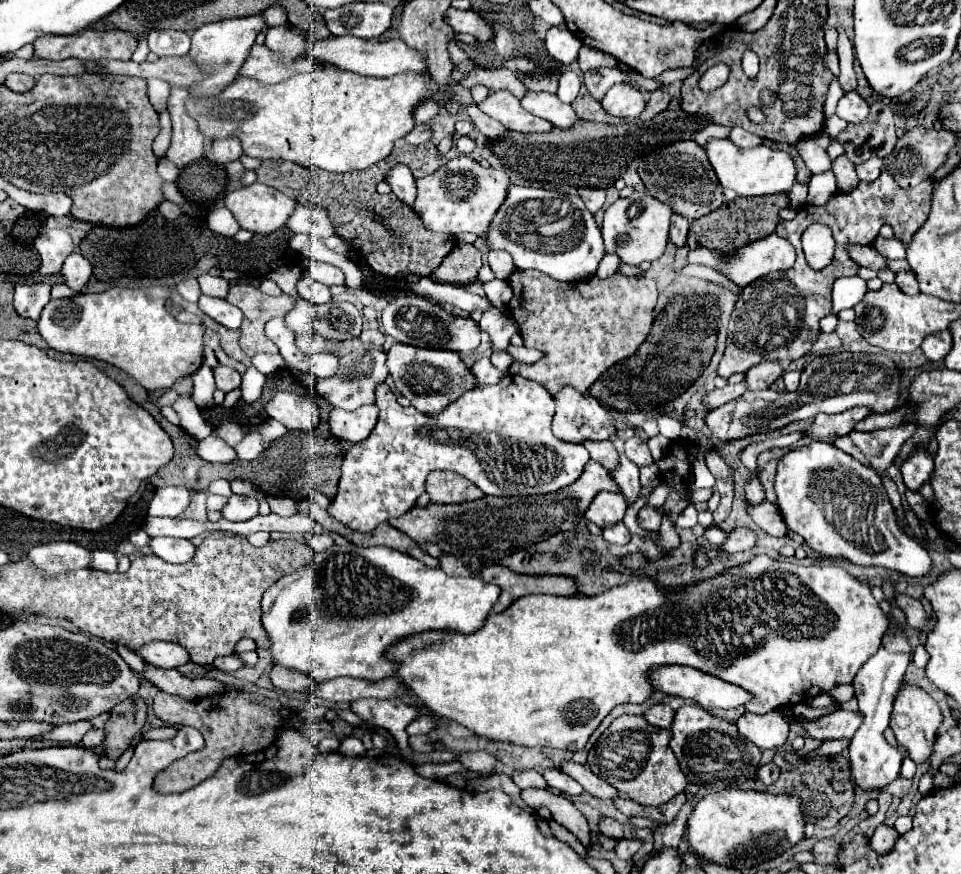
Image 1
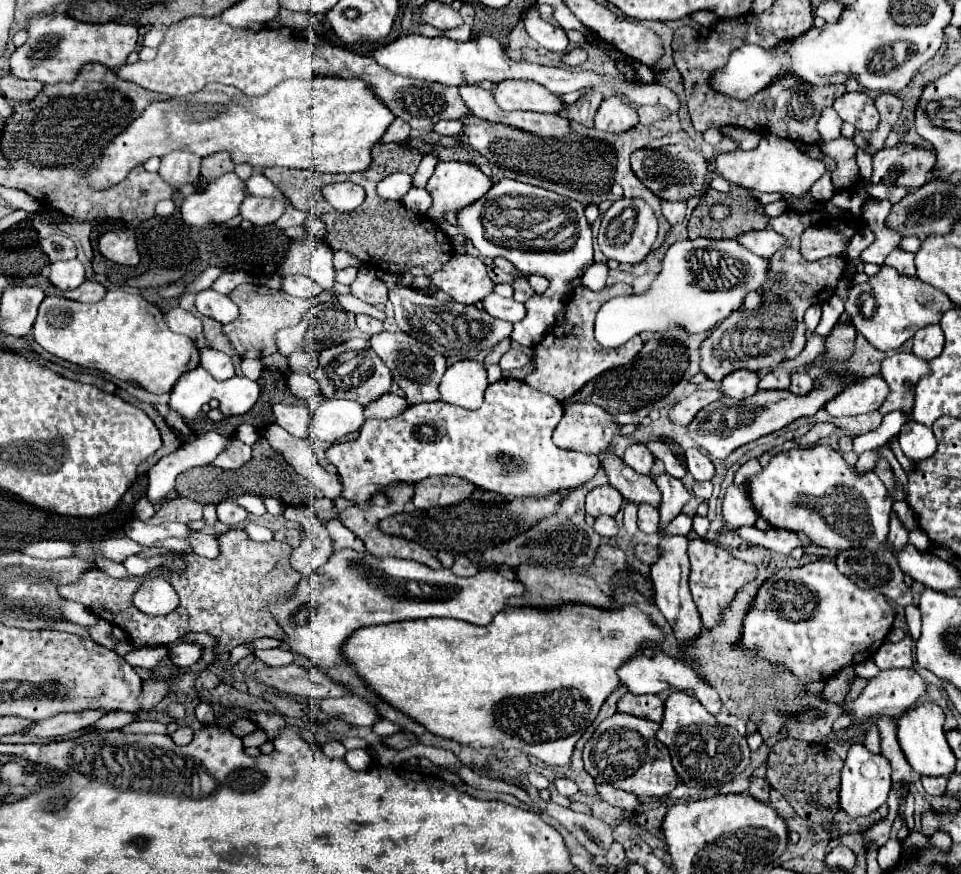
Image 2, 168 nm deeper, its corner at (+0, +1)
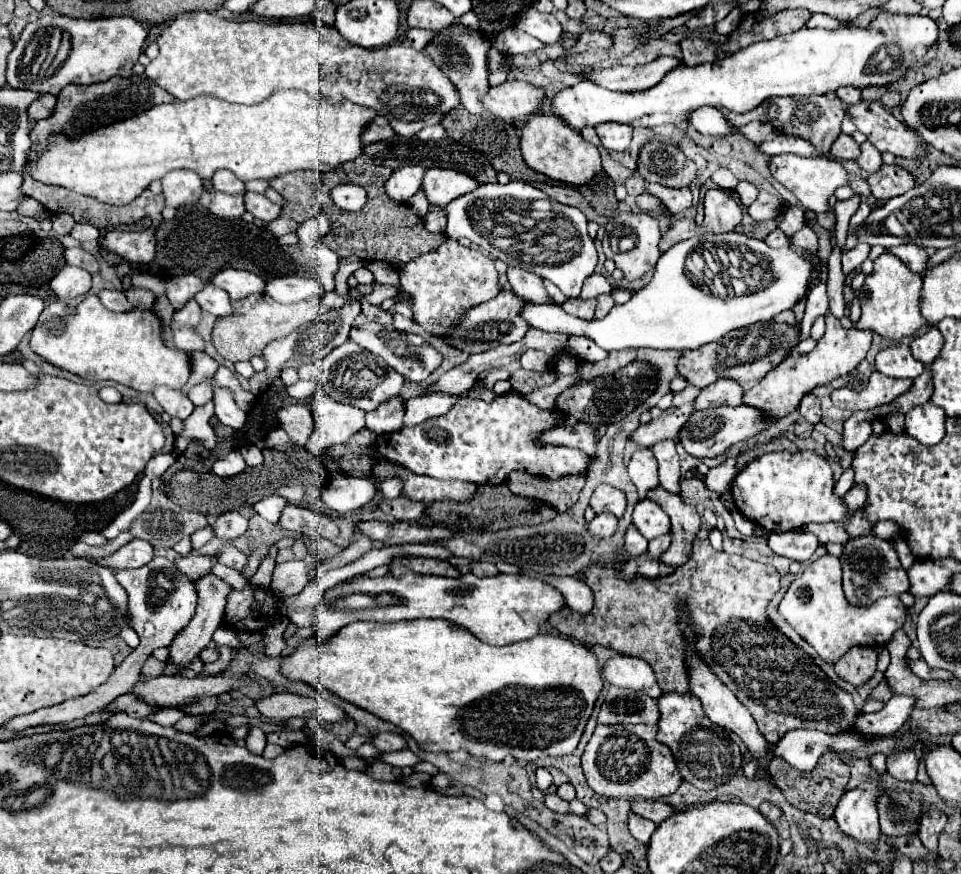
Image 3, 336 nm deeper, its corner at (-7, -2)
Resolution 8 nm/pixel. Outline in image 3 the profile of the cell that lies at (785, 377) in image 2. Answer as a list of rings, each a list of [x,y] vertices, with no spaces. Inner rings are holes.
[[[827,313],[827,331],[819,339],[817,347],[811,353],[805,353],[801,357],[787,357],[783,363],[779,363],[763,381],[759,381],[753,389],[745,391],[743,401],[747,405],[755,405],[757,409],[763,409],[767,417],[781,419],[789,413],[793,413],[799,407],[799,401],[805,393],[813,391],[817,385],[831,383],[833,379],[845,377],[853,373],[859,363],[865,359],[869,347],[871,347],[871,331],[859,331],[859,329],[845,329],[839,319],[831,313]]]

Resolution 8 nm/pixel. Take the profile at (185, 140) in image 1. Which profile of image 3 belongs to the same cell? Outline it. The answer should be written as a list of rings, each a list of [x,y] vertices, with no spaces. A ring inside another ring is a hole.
[[[175,169],[163,177],[163,195],[169,207],[191,205],[203,193],[203,179],[191,169]]]

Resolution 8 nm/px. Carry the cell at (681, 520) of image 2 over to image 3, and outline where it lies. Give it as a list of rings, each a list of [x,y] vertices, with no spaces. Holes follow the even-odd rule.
[[[671,533],[661,535],[661,537],[657,537],[657,539],[651,539],[651,541],[649,541],[649,555],[657,559],[669,545],[671,545]]]

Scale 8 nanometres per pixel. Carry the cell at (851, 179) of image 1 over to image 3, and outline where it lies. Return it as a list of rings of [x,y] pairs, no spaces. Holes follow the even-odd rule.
[[[841,133],[835,139],[835,143],[831,145],[831,155],[837,159],[857,159],[859,153],[861,153],[861,149],[855,143],[855,139],[851,135],[845,135],[845,133]]]

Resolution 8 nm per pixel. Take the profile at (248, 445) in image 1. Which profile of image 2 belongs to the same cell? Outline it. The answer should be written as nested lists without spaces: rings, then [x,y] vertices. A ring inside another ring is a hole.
[[[232,438],[230,444],[224,448],[224,452],[218,454],[214,466],[224,468],[224,470],[236,470],[236,468],[244,466],[250,460],[250,456],[252,456],[252,448],[242,444],[240,440]]]

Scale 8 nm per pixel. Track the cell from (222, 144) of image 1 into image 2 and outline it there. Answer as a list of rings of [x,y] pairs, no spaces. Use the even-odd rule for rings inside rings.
[[[224,152],[212,154],[212,156],[208,156],[208,158],[202,160],[202,176],[206,180],[216,180],[222,174],[228,174],[228,172],[234,172],[234,162]]]

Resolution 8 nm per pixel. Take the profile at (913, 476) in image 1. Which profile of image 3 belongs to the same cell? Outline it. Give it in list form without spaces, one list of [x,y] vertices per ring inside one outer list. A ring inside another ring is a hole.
[[[919,405],[919,409],[911,409],[905,417],[905,427],[911,437],[915,437],[921,445],[937,445],[945,435],[945,417],[943,409],[937,405]]]

